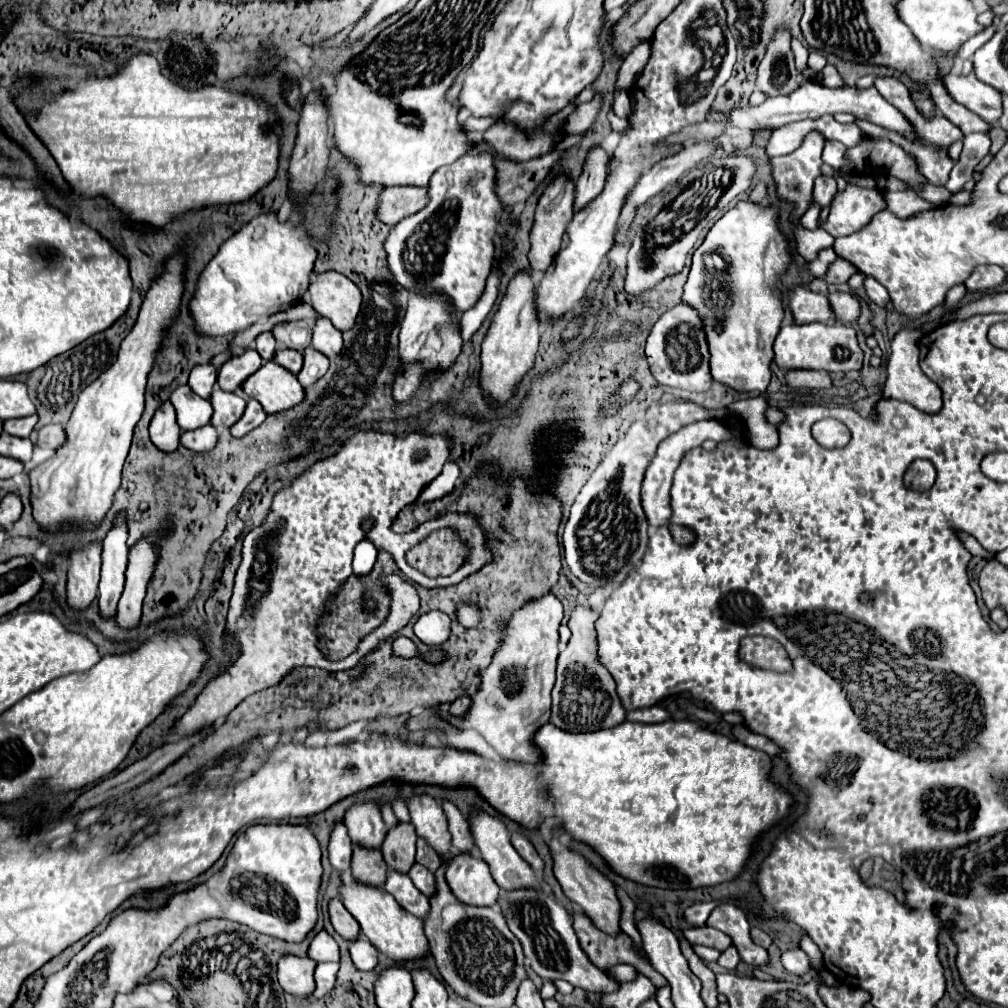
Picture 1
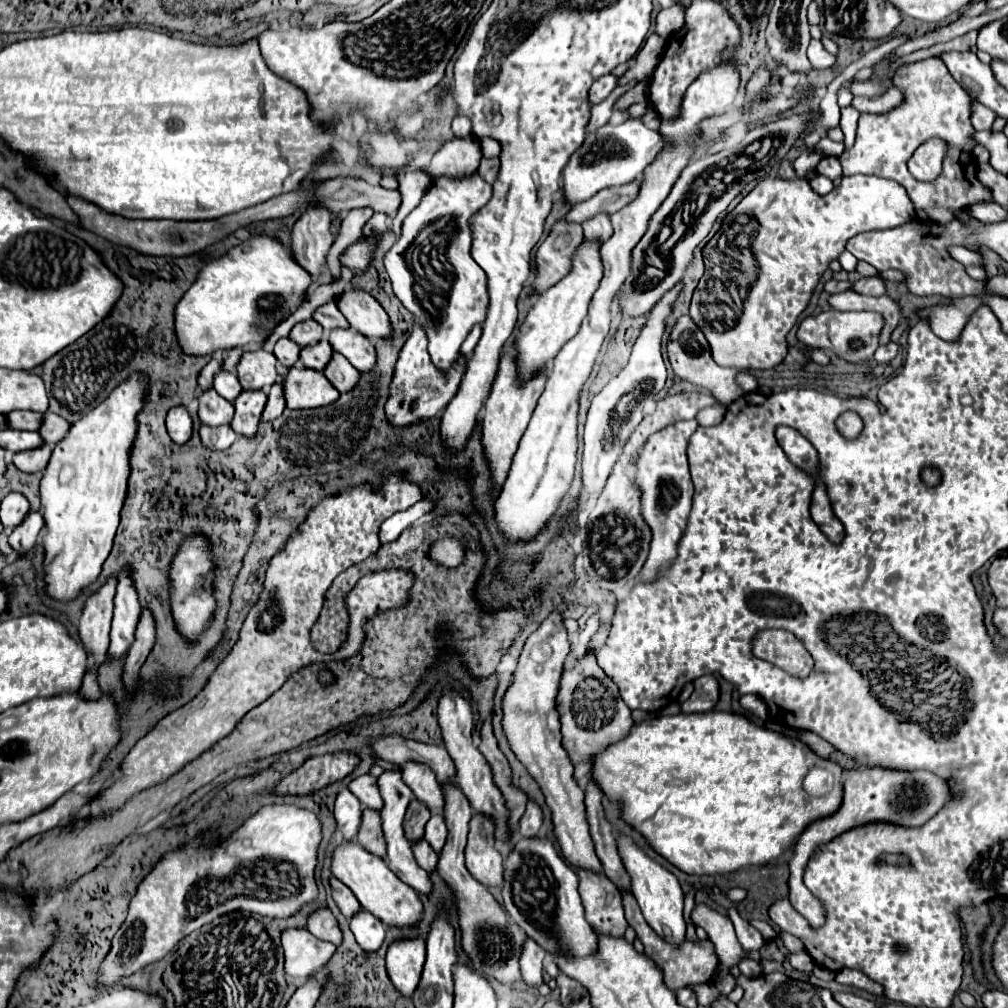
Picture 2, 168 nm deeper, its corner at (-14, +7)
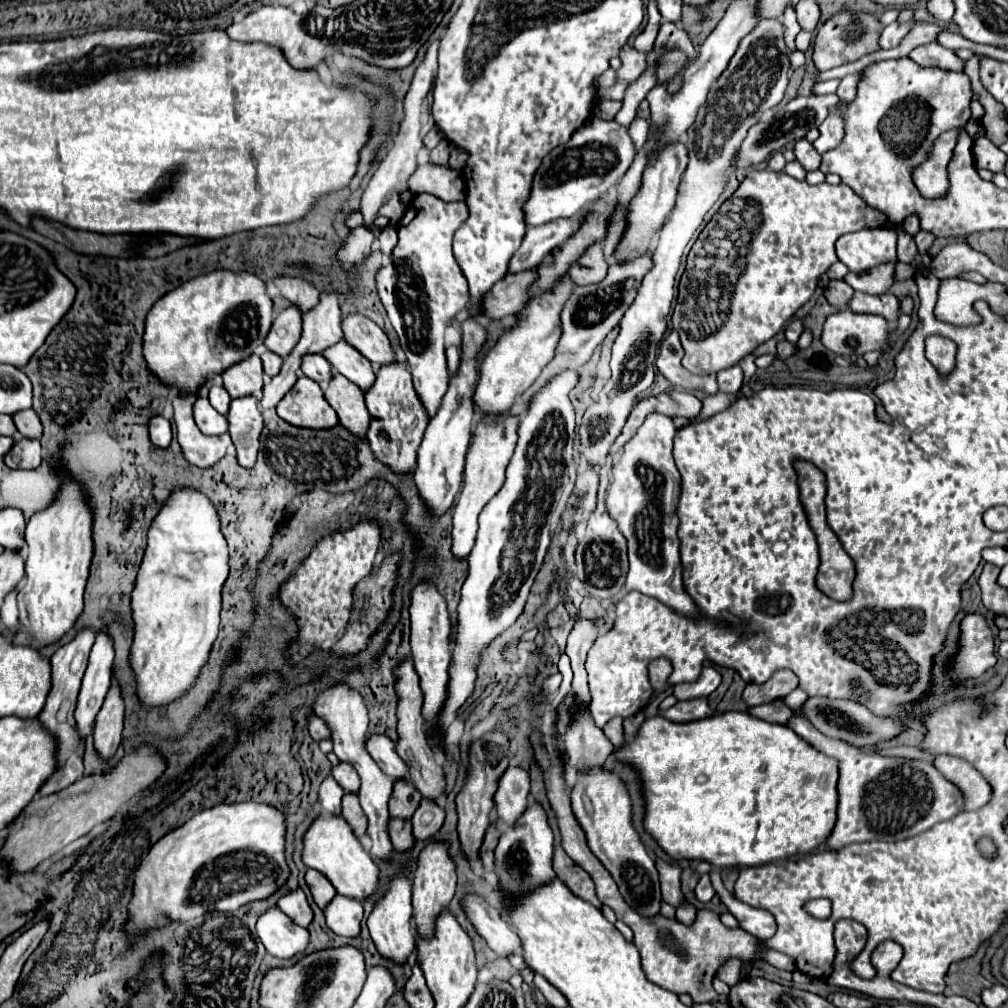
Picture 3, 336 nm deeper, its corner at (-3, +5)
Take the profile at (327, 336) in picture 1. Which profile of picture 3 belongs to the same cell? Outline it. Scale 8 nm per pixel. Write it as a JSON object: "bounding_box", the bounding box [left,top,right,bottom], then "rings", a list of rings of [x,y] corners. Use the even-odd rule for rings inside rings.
{"bounding_box":[323,341,375,391],"rings":[[[339,341],[329,347],[323,351],[323,357],[335,367],[337,373],[347,377],[361,391],[367,391],[375,383],[371,363],[367,363],[367,359],[363,359],[363,355],[359,355],[359,351],[355,351],[355,347],[351,347],[347,341]]]}

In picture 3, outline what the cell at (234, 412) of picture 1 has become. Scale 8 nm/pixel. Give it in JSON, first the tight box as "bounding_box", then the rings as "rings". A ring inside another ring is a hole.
{"bounding_box":[229,397,263,469],"rings":[[[239,397],[231,401],[229,409],[229,435],[237,447],[237,463],[245,469],[251,469],[259,451],[259,437],[263,431],[263,413],[259,411],[257,399]]]}

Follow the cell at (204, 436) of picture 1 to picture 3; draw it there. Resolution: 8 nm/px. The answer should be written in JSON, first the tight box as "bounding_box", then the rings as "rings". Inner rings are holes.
{"bounding_box":[173,395,231,469],"rings":[[[173,395],[173,407],[175,407],[175,425],[177,425],[177,441],[183,449],[185,459],[199,467],[199,469],[209,469],[213,467],[221,457],[225,457],[227,447],[231,445],[229,435],[219,435],[219,437],[203,437],[201,431],[197,429],[193,418],[193,403],[195,395]]]}

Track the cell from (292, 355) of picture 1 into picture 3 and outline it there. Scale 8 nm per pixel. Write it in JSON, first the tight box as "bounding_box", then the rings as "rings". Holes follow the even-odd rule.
{"bounding_box":[301,355,331,383],"rings":[[[305,355],[303,357],[303,365],[301,365],[301,371],[321,383],[321,381],[329,381],[331,379],[331,365],[327,363],[327,359],[323,359],[321,355]]]}

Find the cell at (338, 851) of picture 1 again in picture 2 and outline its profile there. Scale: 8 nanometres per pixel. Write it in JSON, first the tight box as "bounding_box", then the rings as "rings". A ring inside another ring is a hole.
{"bounding_box":[334,789,362,841],"rings":[[[348,789],[338,793],[334,815],[336,815],[338,831],[342,833],[344,841],[354,841],[362,823],[362,805]]]}

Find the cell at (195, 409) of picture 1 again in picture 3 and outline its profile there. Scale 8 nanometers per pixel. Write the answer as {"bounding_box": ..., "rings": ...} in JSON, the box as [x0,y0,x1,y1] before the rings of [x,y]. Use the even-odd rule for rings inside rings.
{"bounding_box":[193,397,229,435],"rings":[[[197,397],[193,403],[193,417],[203,435],[223,435],[229,429],[229,421],[225,415],[219,415],[207,397]]]}

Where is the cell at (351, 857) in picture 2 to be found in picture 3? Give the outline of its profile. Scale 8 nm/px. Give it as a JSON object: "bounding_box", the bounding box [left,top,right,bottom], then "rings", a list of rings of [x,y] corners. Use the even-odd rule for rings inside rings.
{"bounding_box":[301,815,379,899],"rings":[[[319,815],[313,819],[309,829],[303,835],[303,853],[301,859],[305,867],[321,871],[341,895],[351,895],[363,899],[371,895],[379,881],[379,869],[373,863],[371,855],[363,849],[359,839],[353,835],[349,823],[339,815]]]}

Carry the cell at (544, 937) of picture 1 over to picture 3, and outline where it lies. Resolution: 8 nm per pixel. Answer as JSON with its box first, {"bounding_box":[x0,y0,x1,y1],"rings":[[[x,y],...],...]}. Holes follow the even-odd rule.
{"bounding_box":[495,801,555,895],"rings":[[[529,801],[523,815],[513,825],[509,825],[499,837],[495,849],[495,875],[499,887],[503,891],[509,891],[509,895],[521,895],[531,891],[533,887],[551,881],[551,877],[555,877],[555,871],[551,867],[551,855],[553,855],[553,831],[547,823],[545,809],[537,801]]]}

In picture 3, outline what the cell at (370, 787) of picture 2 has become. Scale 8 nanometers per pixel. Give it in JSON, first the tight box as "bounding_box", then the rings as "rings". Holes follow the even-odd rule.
{"bounding_box":[331,763,359,793],"rings":[[[339,763],[331,769],[331,775],[333,779],[345,789],[345,791],[351,791],[351,793],[357,793],[359,791],[359,775],[357,771],[349,765],[349,763]]]}

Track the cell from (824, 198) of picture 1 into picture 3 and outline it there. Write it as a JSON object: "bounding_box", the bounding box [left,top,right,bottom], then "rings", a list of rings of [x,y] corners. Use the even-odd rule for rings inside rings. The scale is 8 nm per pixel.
{"bounding_box":[795,139,821,171],"rings":[[[799,139],[795,141],[795,157],[797,161],[805,167],[805,171],[815,171],[819,169],[819,159],[821,155],[817,153],[817,149],[807,141],[807,139]]]}

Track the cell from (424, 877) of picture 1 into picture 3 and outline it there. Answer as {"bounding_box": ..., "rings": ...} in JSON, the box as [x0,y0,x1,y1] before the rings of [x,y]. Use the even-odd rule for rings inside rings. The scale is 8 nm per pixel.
{"bounding_box":[387,817,415,851],"rings":[[[391,817],[387,823],[387,833],[389,833],[389,839],[397,851],[407,851],[415,843],[415,839],[411,835],[411,821],[409,819]]]}

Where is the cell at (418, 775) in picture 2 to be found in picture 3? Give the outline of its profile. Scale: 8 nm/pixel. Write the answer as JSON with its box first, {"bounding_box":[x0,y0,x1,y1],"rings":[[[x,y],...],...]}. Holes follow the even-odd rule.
{"bounding_box":[365,735,407,779],"rings":[[[369,735],[365,741],[367,753],[375,759],[375,763],[381,767],[381,771],[393,779],[405,779],[407,777],[407,765],[399,759],[395,745],[385,735]]]}

